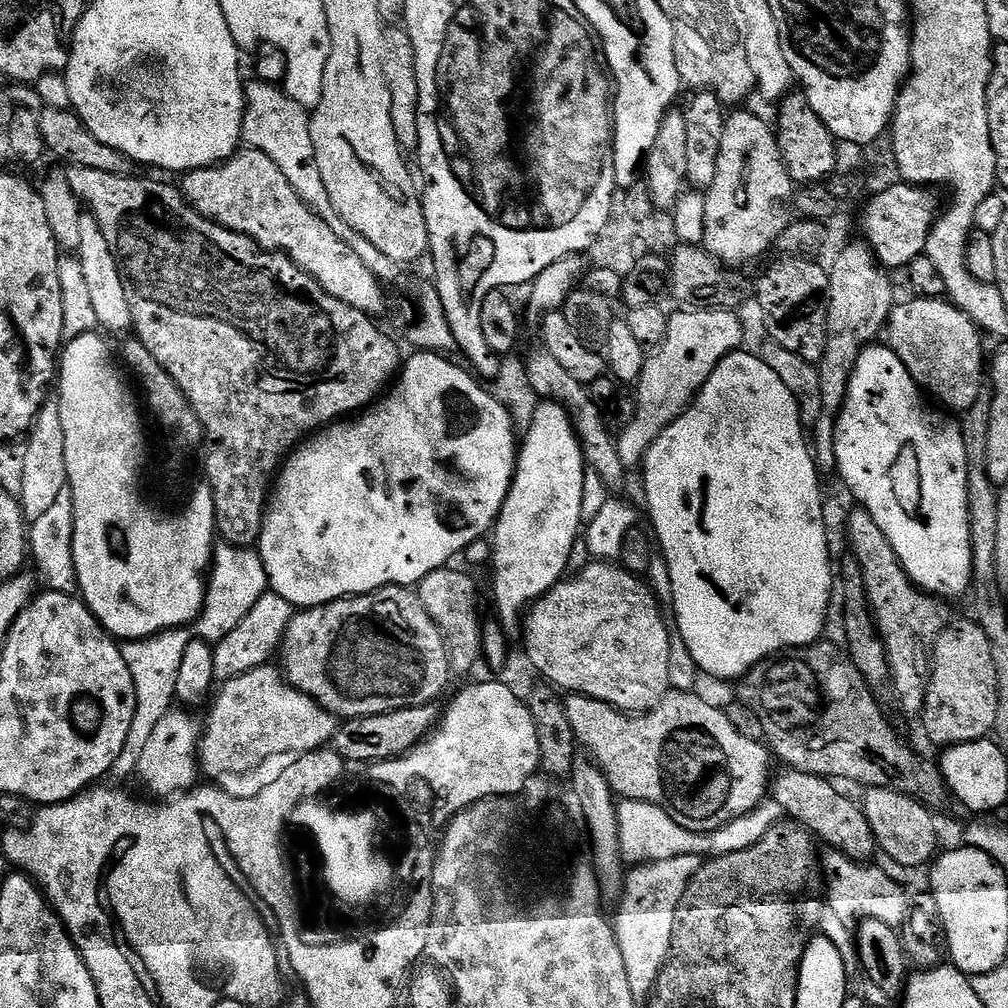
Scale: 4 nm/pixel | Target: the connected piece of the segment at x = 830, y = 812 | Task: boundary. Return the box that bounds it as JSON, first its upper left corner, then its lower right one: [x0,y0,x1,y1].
[770,770,852,852]

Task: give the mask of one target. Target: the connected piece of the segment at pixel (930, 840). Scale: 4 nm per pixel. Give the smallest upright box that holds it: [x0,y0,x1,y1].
[863,788,937,868]

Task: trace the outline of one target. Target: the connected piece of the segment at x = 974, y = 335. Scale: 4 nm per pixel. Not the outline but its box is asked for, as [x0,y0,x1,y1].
[886,299,986,413]

